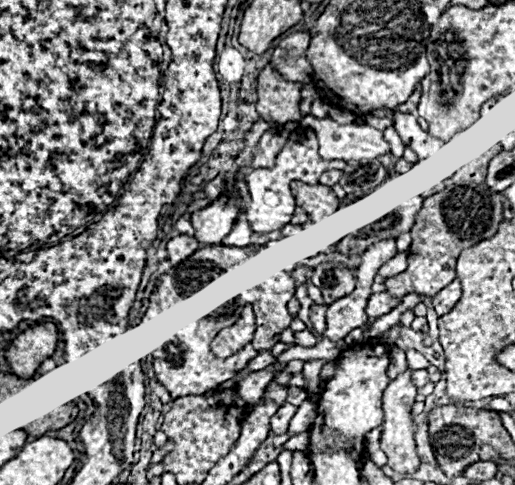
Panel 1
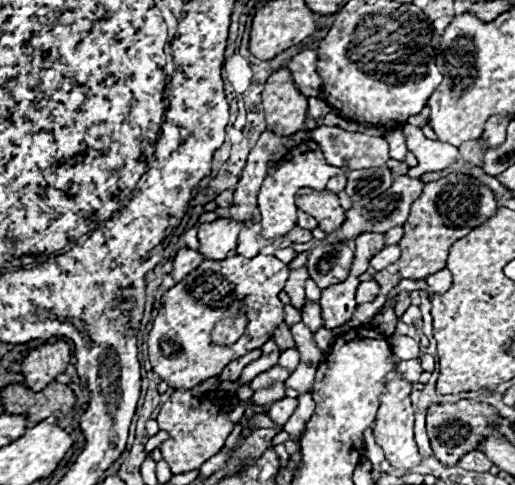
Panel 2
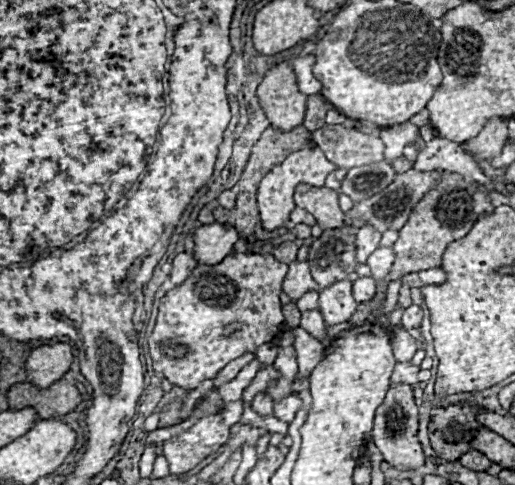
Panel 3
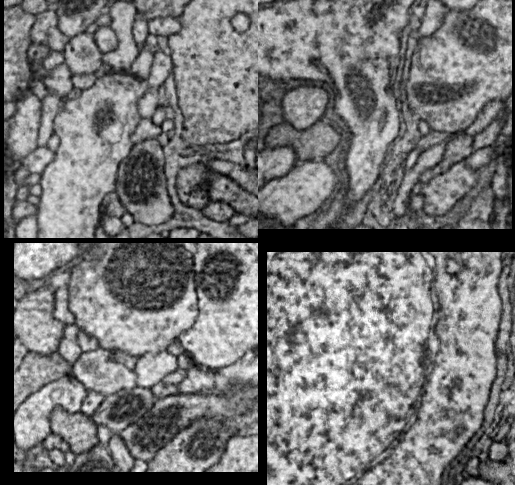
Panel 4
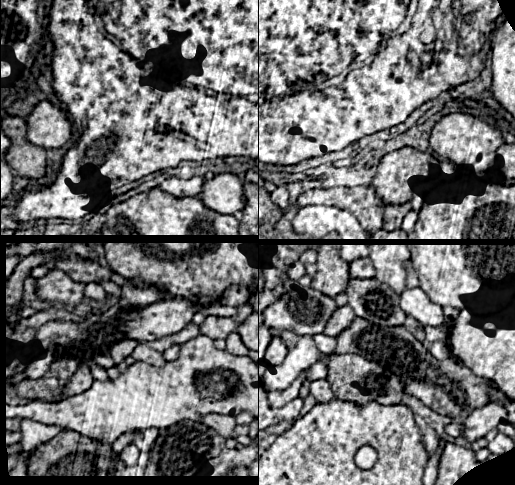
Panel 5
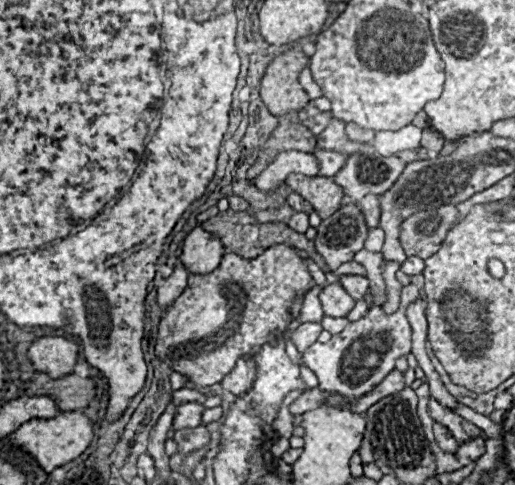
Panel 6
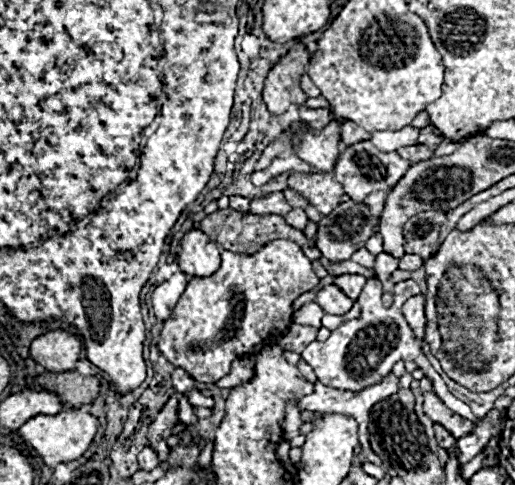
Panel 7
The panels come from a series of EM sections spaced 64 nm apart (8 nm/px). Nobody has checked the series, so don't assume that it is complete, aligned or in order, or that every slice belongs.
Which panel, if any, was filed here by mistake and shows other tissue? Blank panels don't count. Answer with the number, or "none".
none

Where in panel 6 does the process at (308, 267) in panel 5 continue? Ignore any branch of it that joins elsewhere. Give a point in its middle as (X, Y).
(295, 202)

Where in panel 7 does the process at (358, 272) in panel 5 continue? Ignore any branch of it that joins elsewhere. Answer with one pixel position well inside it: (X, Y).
(321, 150)

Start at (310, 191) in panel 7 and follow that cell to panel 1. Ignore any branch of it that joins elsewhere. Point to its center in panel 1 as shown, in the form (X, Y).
(321, 203)

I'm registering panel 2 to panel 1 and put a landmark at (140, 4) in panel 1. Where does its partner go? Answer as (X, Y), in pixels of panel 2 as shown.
(146, 13)

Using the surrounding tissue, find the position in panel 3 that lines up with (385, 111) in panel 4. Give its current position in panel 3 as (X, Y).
(131, 367)

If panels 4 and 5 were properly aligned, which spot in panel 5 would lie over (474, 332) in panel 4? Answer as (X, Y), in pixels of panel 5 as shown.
(367, 108)

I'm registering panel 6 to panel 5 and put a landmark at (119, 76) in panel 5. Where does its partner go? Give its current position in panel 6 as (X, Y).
(49, 272)

